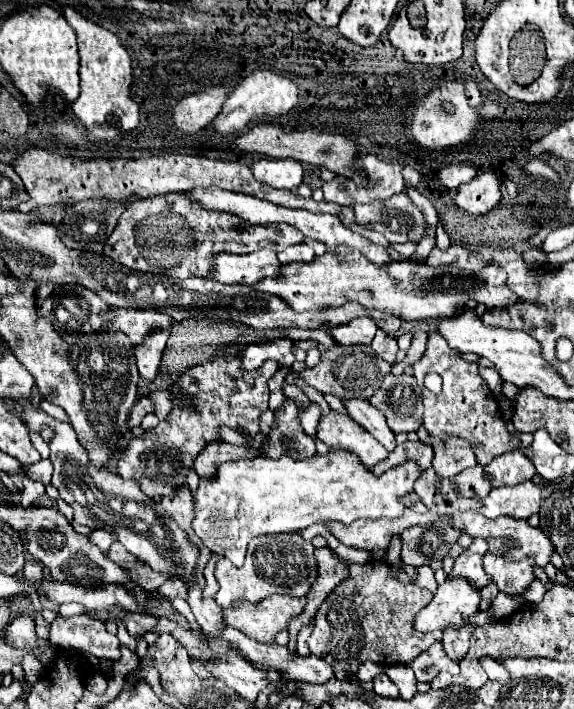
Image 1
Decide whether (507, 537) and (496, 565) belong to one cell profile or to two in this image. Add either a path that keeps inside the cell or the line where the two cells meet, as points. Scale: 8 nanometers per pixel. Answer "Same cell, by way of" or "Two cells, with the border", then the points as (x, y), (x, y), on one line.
Two cells, with the border (487, 551), (491, 552), (492, 554), (495, 554), (496, 556), (503, 556), (504, 560), (507, 560), (508, 562), (517, 562), (532, 557), (533, 567)

